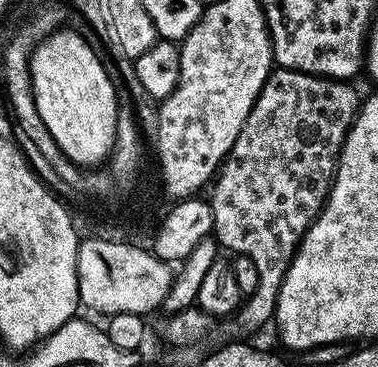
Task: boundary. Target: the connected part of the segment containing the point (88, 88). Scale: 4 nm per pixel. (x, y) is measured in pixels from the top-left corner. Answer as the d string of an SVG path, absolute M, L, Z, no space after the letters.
M60 28L44 38L31 54L31 87L37 112L53 140L69 160L82 168L98 162L106 163L115 140L118 100L113 84L106 74L104 61L94 55L92 48L70 28Z

